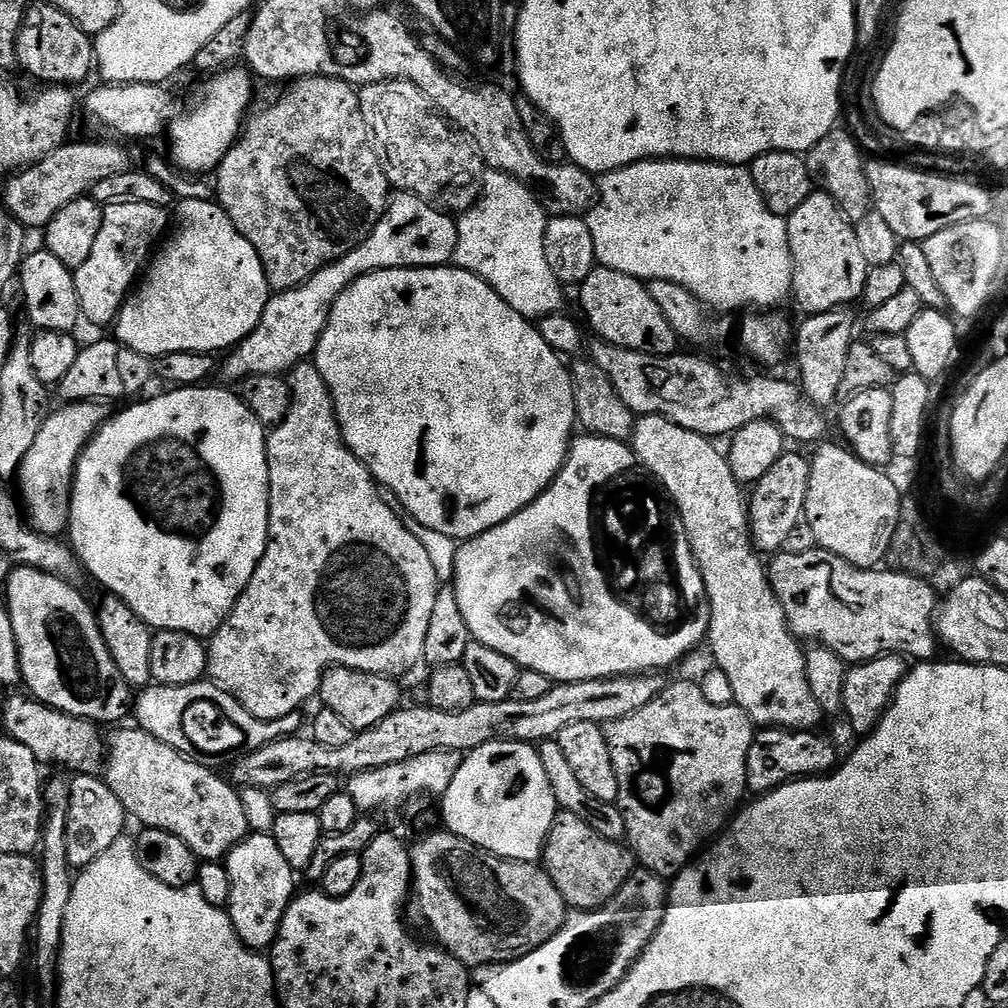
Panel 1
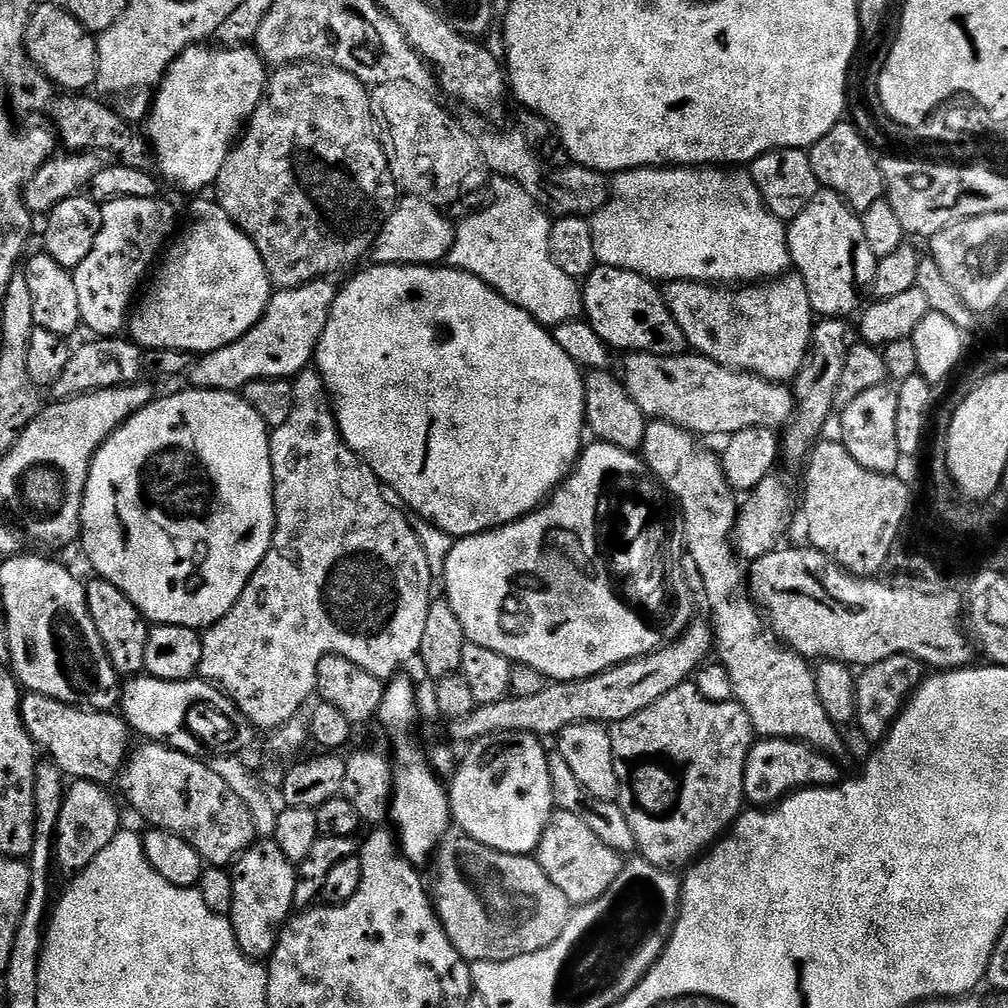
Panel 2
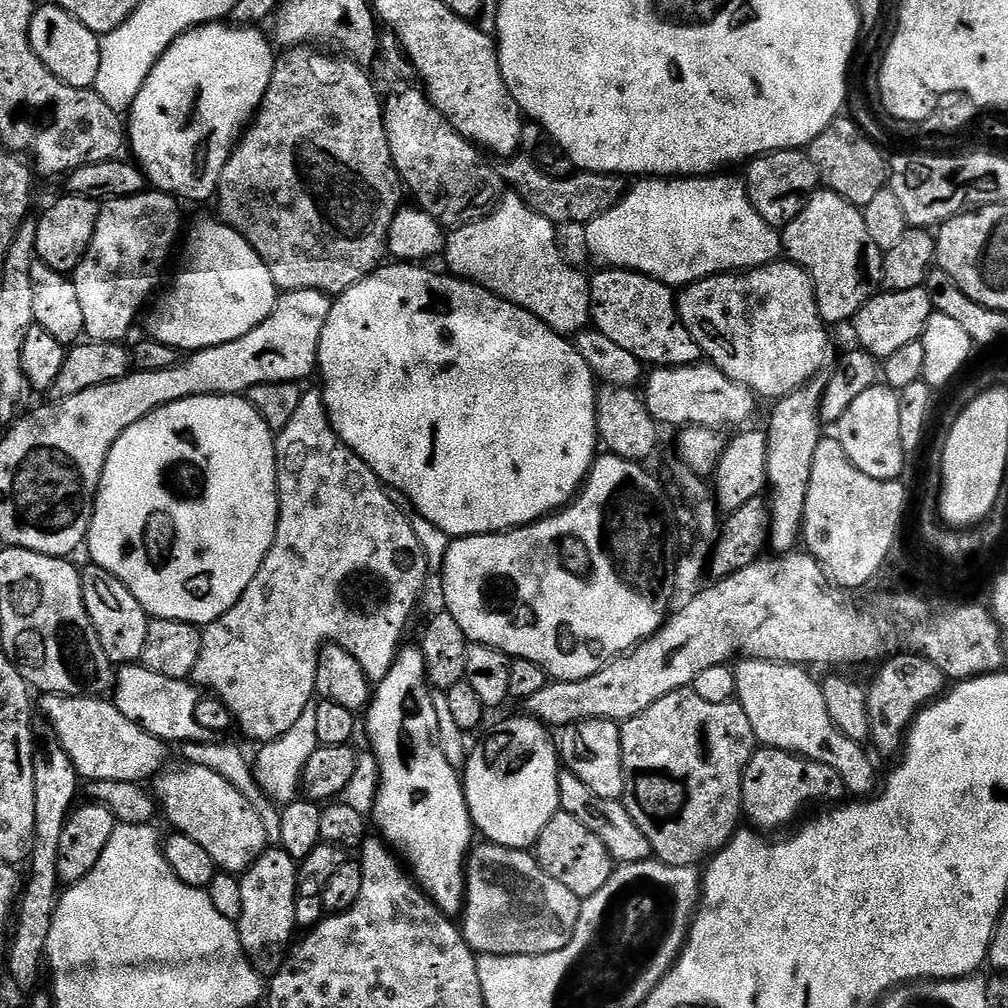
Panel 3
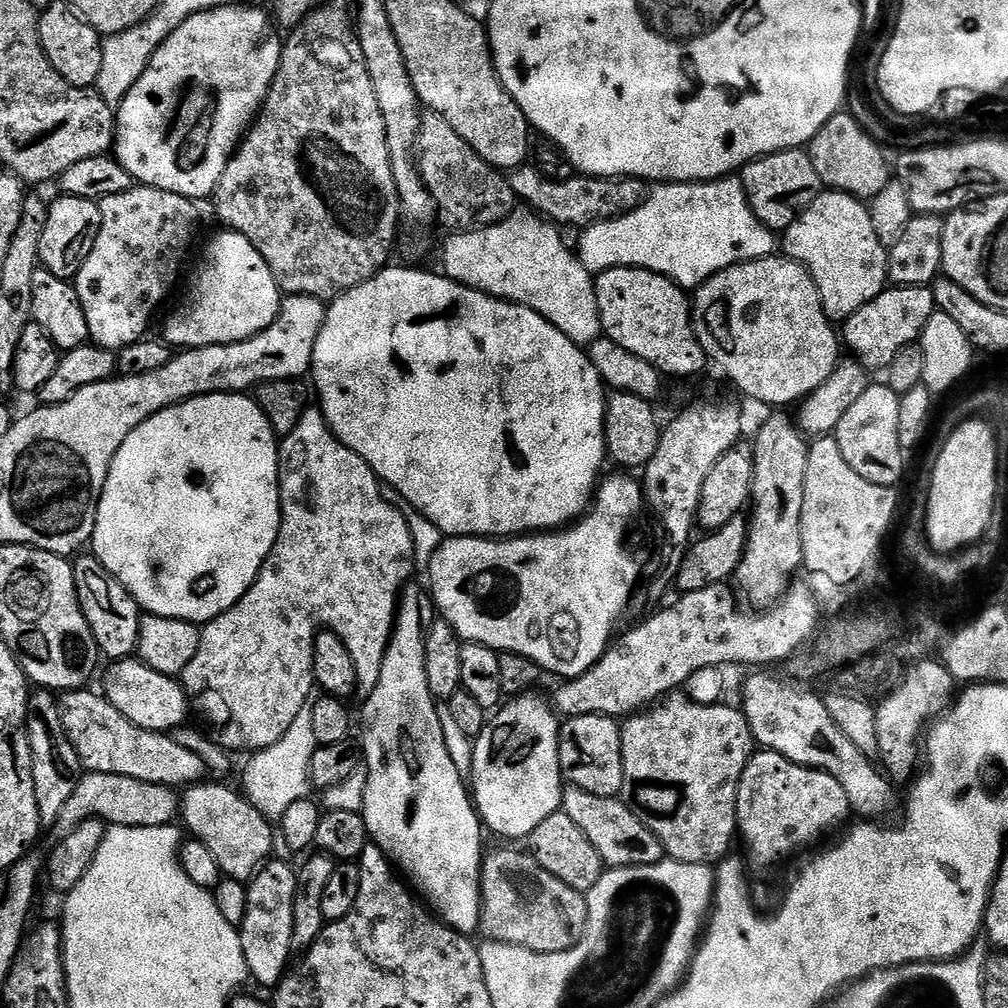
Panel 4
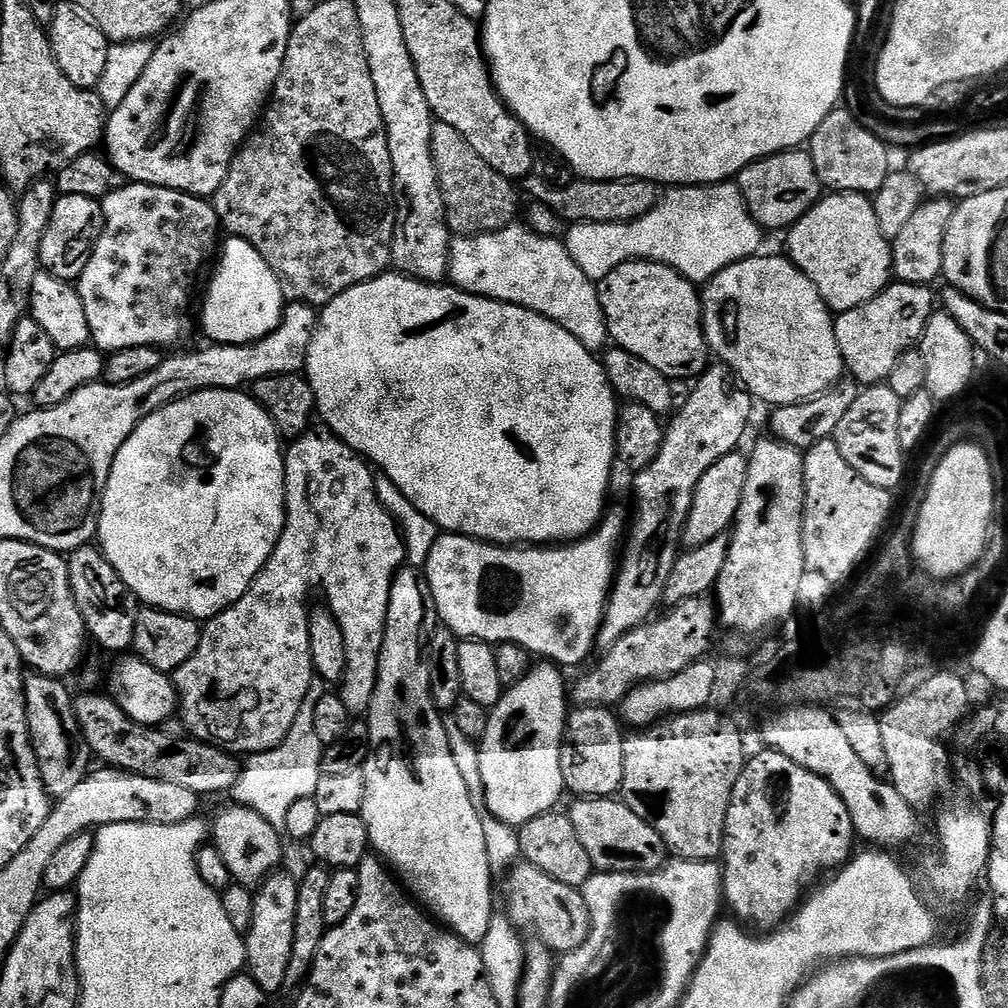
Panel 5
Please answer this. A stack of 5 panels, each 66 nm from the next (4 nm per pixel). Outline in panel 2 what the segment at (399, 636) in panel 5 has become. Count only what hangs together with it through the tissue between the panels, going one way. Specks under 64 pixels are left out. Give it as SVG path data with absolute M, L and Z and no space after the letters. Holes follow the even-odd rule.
M397 674L387 681L382 706L378 713L378 724L381 724L388 732L400 736L396 740L396 758L394 757L395 784L392 787L390 820L394 825L394 831L398 837L398 843L402 855L408 861L417 866L423 866L424 863L433 859L434 853L439 849L442 841L449 835L448 827L453 827L452 803L448 800L449 789L444 788L441 777L437 775L435 769L430 763L430 756L427 751L420 749L420 744L411 736L412 723L421 719L419 706L415 704L416 684L405 674Z

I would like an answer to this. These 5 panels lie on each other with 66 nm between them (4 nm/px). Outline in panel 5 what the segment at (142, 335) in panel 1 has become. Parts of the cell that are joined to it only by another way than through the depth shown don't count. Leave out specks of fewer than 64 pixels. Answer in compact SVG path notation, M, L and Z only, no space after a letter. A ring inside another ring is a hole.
M235 238L225 239L215 261L216 273L208 284L208 293L204 296L204 309L198 316L198 324L204 327L213 345L253 344L266 338L280 325L284 318L286 301L284 285L274 274L274 270L250 246L250 242Z

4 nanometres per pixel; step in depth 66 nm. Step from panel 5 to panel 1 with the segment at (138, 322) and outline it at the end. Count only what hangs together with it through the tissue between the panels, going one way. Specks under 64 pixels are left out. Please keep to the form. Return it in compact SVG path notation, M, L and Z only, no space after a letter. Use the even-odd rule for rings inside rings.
M146 202L110 204L104 208L102 230L98 230L94 250L90 250L90 258L86 258L86 262L74 272L78 302L85 321L111 325L120 315L120 307L133 291L154 249L161 243L160 235L169 231L166 213L164 208Z

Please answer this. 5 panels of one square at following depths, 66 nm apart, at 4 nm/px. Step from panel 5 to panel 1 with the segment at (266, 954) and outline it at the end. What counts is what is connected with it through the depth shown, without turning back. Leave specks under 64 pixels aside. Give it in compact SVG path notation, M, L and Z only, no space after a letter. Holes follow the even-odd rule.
M252 832L245 840L238 842L228 851L226 867L230 878L230 898L226 909L238 938L249 950L268 950L276 943L276 935L282 926L282 918L290 906L293 896L297 895L296 880L298 873L286 862L286 857L278 851L278 842L266 832Z

